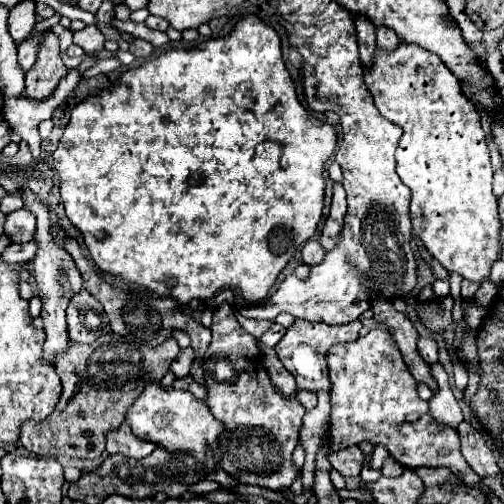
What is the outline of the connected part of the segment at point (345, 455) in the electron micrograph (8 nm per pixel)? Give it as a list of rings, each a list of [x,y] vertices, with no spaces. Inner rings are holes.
[[[357,446],[337,450],[329,454],[329,462],[343,476],[359,476],[363,466],[363,452]]]

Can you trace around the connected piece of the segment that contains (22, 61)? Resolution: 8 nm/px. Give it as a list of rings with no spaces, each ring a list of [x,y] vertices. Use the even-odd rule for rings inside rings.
[[[35,36],[33,40],[19,44],[19,48],[17,48],[17,50],[19,50],[19,52],[17,52],[17,60],[19,60],[19,66],[21,66],[21,70],[23,70],[23,72],[27,72],[27,70],[35,64],[39,38],[41,38],[41,36]]]

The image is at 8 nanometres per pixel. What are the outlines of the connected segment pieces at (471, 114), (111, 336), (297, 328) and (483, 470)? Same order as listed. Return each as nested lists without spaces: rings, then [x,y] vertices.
[[[401,42],[395,52],[375,52],[375,66],[365,72],[365,84],[383,118],[403,128],[395,158],[397,174],[411,190],[411,222],[415,236],[419,236],[429,254],[441,262],[449,274],[459,274],[471,282],[483,282],[491,274],[491,266],[501,252],[501,220],[497,212],[497,196],[491,190],[493,170],[489,162],[489,148],[481,128],[481,116],[473,104],[463,96],[457,76],[431,52]]]
[[[115,332],[103,334],[95,344],[69,344],[69,350],[57,354],[57,362],[53,362],[55,372],[63,382],[59,404],[47,420],[23,422],[19,442],[37,456],[99,458],[105,450],[105,434],[125,422],[129,404],[137,400],[149,382],[161,382],[177,354],[179,346],[175,338],[165,340],[159,348],[147,348],[129,342]]]
[[[297,320],[287,334],[281,338],[281,342],[275,346],[275,352],[281,360],[281,364],[295,376],[297,386],[309,392],[317,392],[317,390],[329,390],[331,382],[327,376],[327,352],[331,346],[339,344],[339,342],[351,342],[359,338],[359,330],[361,330],[361,322],[355,320],[351,324],[345,326],[327,326],[327,324],[317,324],[317,322],[307,322],[307,320]]]
[[[469,422],[459,424],[457,434],[461,438],[461,454],[469,462],[469,466],[481,476],[497,476],[499,466],[495,462],[495,454],[487,440],[483,438],[481,430],[473,428]]]

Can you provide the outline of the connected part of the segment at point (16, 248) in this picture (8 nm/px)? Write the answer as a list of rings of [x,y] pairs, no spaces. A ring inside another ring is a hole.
[[[35,238],[25,244],[11,244],[5,250],[3,258],[5,258],[5,262],[29,262],[29,260],[33,260],[33,254],[37,254],[37,240]]]

